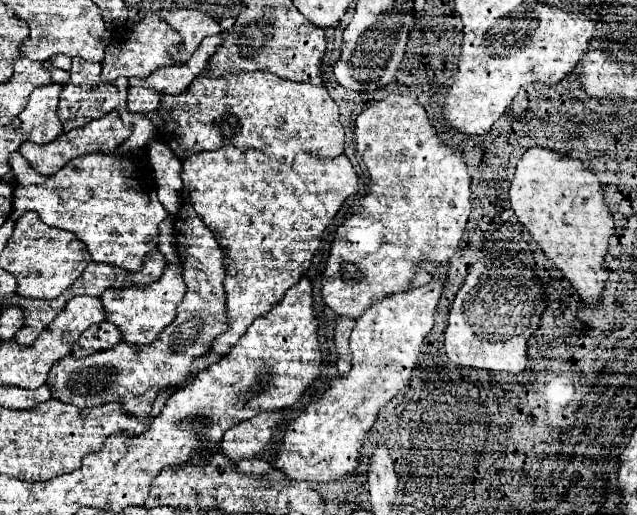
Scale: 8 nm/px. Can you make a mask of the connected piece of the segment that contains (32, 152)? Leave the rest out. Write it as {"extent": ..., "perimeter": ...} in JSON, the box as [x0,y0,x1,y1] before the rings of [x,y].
{"extent":[20,112,130,174],"perimeter":[[[110,112],[82,128],[70,130],[60,134],[56,140],[48,142],[48,144],[34,144],[34,142],[24,142],[20,146],[20,154],[26,156],[26,160],[30,162],[30,166],[40,172],[40,174],[56,174],[68,160],[76,158],[76,156],[84,156],[84,154],[92,154],[92,152],[104,152],[104,154],[114,154],[114,150],[130,136],[130,128],[126,124],[122,124],[122,120],[118,118],[118,112]]]}

